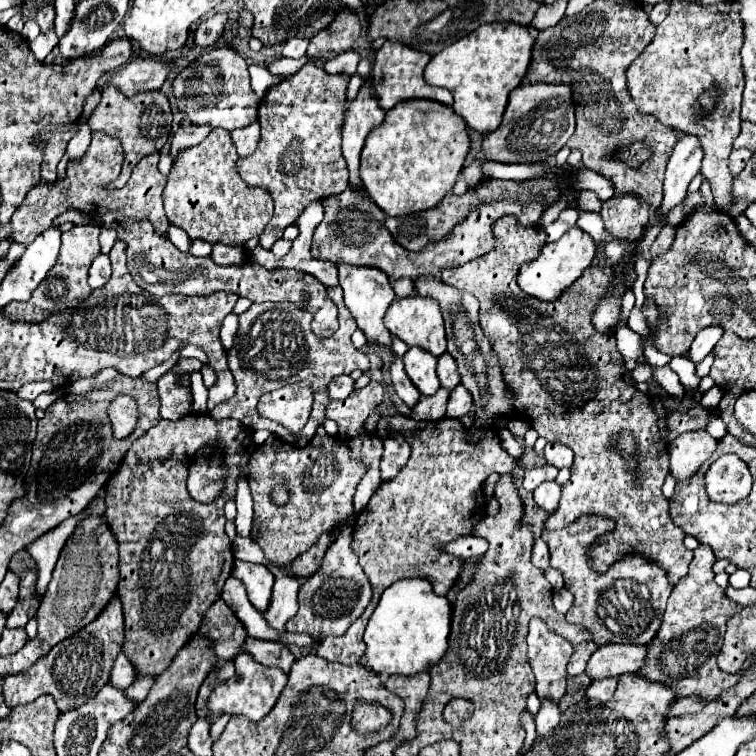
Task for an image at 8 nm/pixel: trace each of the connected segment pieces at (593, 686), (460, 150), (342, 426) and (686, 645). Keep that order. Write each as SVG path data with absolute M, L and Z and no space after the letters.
M605 678L605 680L593 680L587 690L585 690L585 696L587 698L595 698L595 700L609 700L617 688L617 678Z
M405 100L373 128L361 152L361 182L389 216L405 216L439 204L451 192L469 152L467 124L451 106L431 100Z
M369 382L365 388L353 390L345 400L331 400L327 406L327 418L339 426L341 436L353 436L365 432L365 418L383 402L383 384Z
M699 544L693 550L693 560L689 564L689 572L681 578L667 602L665 618L661 622L659 632L647 644L647 664L635 674L647 678L649 682L661 682L671 688L677 698L685 696L701 696L703 702L713 702L719 694L733 688L743 677L745 670L733 674L725 674L717 666L717 654L721 648L725 622L741 612L741 606L735 604L725 590L719 588L713 580L711 566L715 564L715 554L707 544Z

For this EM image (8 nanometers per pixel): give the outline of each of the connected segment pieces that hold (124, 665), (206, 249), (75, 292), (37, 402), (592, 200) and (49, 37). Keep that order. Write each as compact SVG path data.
M119 654L113 668L111 668L111 678L109 678L109 686L125 690L129 684L135 682L135 668L131 668L131 662Z
M191 239L190 254L197 257L205 257L211 254L211 244L200 239Z
M73 226L69 232L65 232L61 238L61 252L59 252L57 264L47 272L47 278L39 284L39 288L35 288L35 292L27 302L9 302L3 308L3 316L9 318L11 322L19 322L19 320L43 322L49 316L65 308L73 308L79 302L87 300L87 296L91 296L91 286L87 282L89 266L99 254L97 236L99 236L99 226Z
M60 389L53 393L42 393L33 401L33 405L36 409L46 410L61 395L62 391Z
M581 190L577 200L579 200L579 208L591 210L591 212L599 212L599 208L601 208L601 200L591 190Z
M51 28L47 32L41 32L35 40L29 41L28 45L37 60L45 60L45 56L57 46L57 42L59 42L59 38L57 38L55 30Z

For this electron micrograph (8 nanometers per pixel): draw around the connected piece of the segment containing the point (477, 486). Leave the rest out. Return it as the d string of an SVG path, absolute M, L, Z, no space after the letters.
M441 418L437 422L427 422L425 428L417 432L399 430L399 434L403 434L409 442L411 456L393 480L381 482L353 526L351 548L355 550L359 564L371 582L373 598L365 612L351 624L347 634L319 642L317 656L329 662L349 666L363 664L367 648L363 642L363 632L367 620L381 598L381 592L393 582L421 576L433 584L439 596L447 596L447 592L455 586L465 562L447 554L443 546L461 536L471 536L475 524L485 518L485 494L481 486L487 476L491 472L508 473L518 463L501 446L499 434L493 428L485 430L481 440L471 442L471 432L461 420L455 418Z

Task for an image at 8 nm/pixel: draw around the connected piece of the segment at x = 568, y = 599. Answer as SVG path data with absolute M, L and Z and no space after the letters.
M561 588L561 590L553 592L553 606L555 606L557 614L567 614L571 604L573 604L573 596L567 588Z

